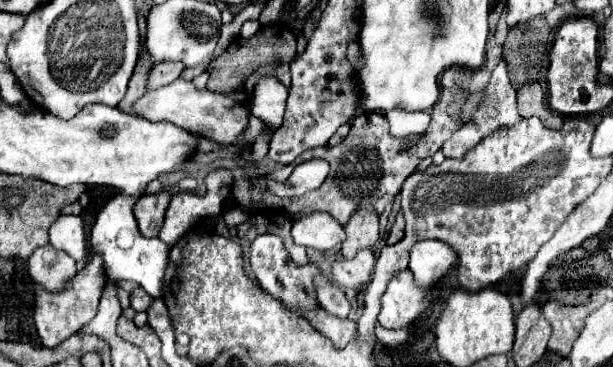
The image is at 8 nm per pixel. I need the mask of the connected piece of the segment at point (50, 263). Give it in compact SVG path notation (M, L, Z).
M51 244L35 248L27 264L31 278L51 292L61 290L77 274L75 260L67 252L57 250Z

